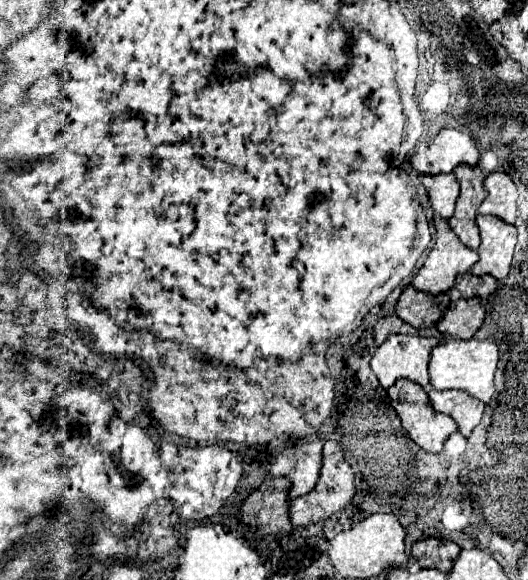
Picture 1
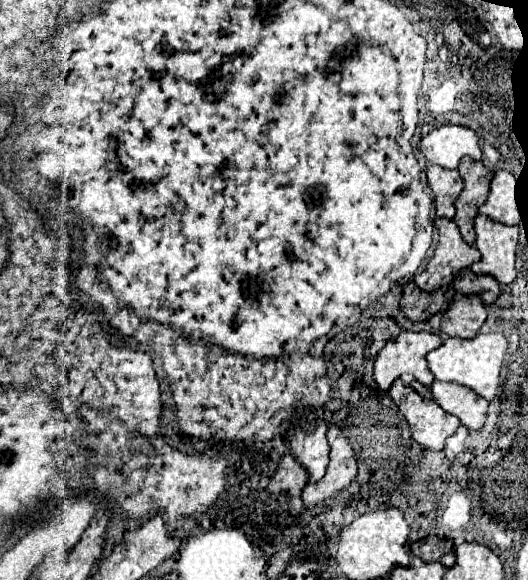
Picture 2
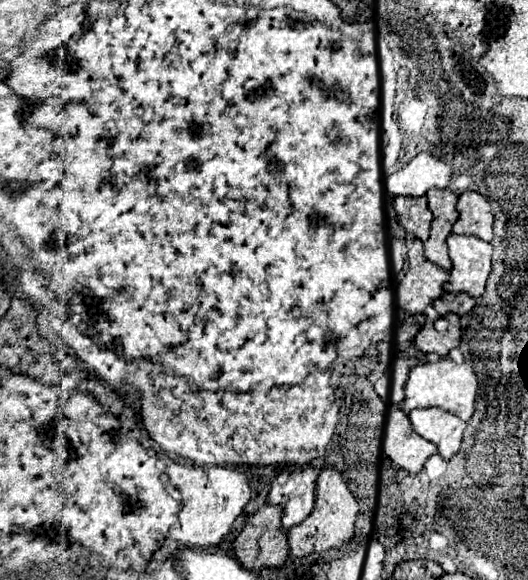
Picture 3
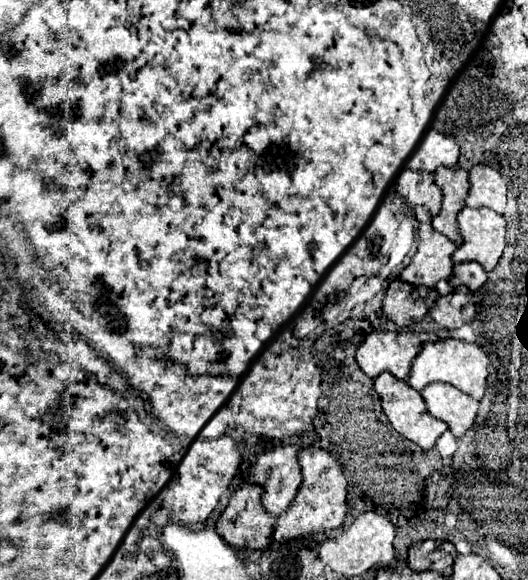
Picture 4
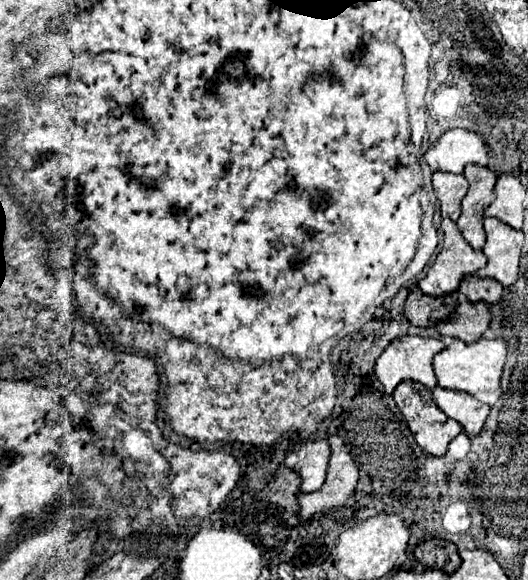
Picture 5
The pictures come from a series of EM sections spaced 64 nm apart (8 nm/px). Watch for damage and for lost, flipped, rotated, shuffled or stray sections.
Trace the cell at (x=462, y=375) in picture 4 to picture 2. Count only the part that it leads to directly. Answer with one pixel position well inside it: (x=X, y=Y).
(x=475, y=364)

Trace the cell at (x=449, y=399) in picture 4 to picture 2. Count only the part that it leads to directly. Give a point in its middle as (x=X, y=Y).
(x=471, y=409)

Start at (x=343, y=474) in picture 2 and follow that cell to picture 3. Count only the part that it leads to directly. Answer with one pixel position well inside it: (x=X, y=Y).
(x=331, y=525)

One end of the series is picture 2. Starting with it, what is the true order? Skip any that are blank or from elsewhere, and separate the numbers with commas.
2, 5, 1, 3, 4

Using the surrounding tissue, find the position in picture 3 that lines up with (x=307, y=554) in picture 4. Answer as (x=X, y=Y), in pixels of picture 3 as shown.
(x=314, y=579)

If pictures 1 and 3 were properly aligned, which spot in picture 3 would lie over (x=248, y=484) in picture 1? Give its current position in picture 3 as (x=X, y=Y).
(x=252, y=506)

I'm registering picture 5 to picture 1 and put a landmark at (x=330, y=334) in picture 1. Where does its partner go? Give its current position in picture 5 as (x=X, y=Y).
(x=335, y=336)

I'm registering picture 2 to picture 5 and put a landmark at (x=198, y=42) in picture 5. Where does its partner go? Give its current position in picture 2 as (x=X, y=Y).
(x=190, y=42)

